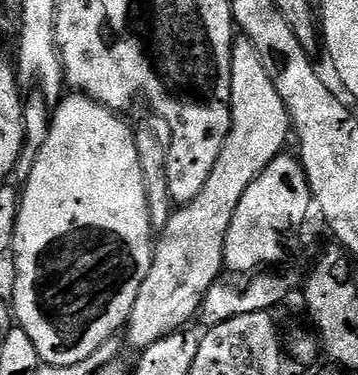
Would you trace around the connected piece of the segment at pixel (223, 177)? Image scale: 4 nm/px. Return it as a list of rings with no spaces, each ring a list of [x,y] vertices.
[[[244,39],[234,40],[231,51],[231,99],[233,122],[229,128],[227,139],[223,143],[223,151],[219,151],[219,159],[215,159],[215,167],[211,167],[211,179],[207,179],[203,191],[195,195],[191,203],[180,206],[171,215],[167,227],[160,230],[159,240],[153,251],[151,271],[147,271],[147,279],[143,279],[143,287],[139,287],[139,295],[135,295],[135,307],[129,316],[127,341],[130,346],[144,347],[163,339],[169,333],[186,328],[189,320],[196,318],[201,311],[201,304],[211,291],[211,287],[222,276],[225,263],[225,240],[227,227],[231,227],[231,219],[235,215],[235,207],[239,207],[239,199],[243,199],[243,191],[255,183],[255,179],[265,170],[267,163],[282,156],[285,140],[291,137],[289,112],[279,99],[279,91],[275,91],[275,83],[271,83],[271,75],[267,75],[267,67],[263,67],[263,59],[255,51],[251,42]]]

